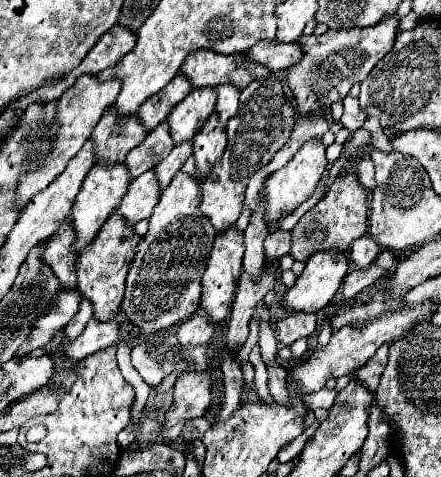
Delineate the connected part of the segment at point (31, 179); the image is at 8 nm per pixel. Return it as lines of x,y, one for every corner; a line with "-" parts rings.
83,74
59,98
59,102
57,102
57,120
61,124
61,130
57,132
57,142
55,142
51,154
41,162
41,170
37,170
33,174
25,174
21,178
21,182
17,186
17,204
19,204
19,208
25,208
33,194
37,194
43,188
47,188
65,170
67,162
83,148
83,144
91,136
91,132
97,126
97,122
99,122
101,114
105,112
105,108
109,108
115,102
119,90
121,90
121,80
119,78
111,78
111,80
101,82
95,74

